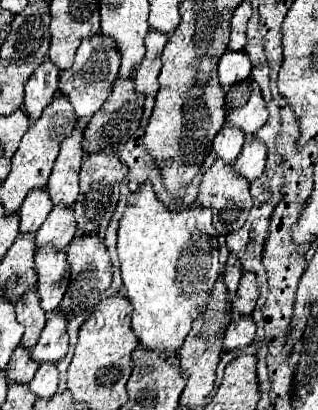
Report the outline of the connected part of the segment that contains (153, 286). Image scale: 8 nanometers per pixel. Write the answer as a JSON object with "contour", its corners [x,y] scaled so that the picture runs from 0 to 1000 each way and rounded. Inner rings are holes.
{"contour":[[[443,454],[406,478],[406,498],[374,537],[368,561],[368,620],[381,644],[381,678],[393,722],[418,746],[412,800],[437,824],[437,839],[469,859],[506,859],[525,873],[550,868],[575,844],[607,780],[645,746],[682,678],[689,678],[689,610],[682,576],[664,551],[664,512],[601,502],[569,517],[531,517],[481,473],[475,454]]]}

